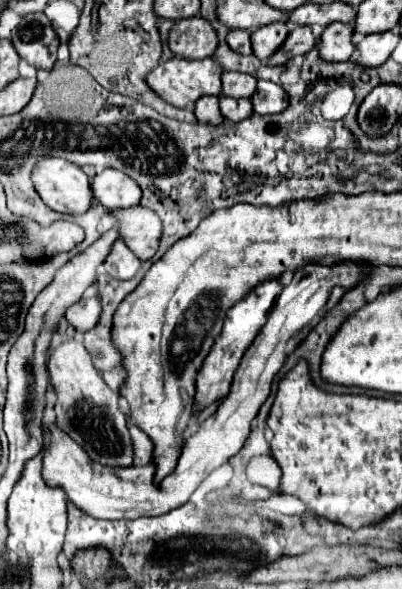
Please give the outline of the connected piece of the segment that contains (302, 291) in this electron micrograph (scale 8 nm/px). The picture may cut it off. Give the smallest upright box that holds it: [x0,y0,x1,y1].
[42,262,372,520]

